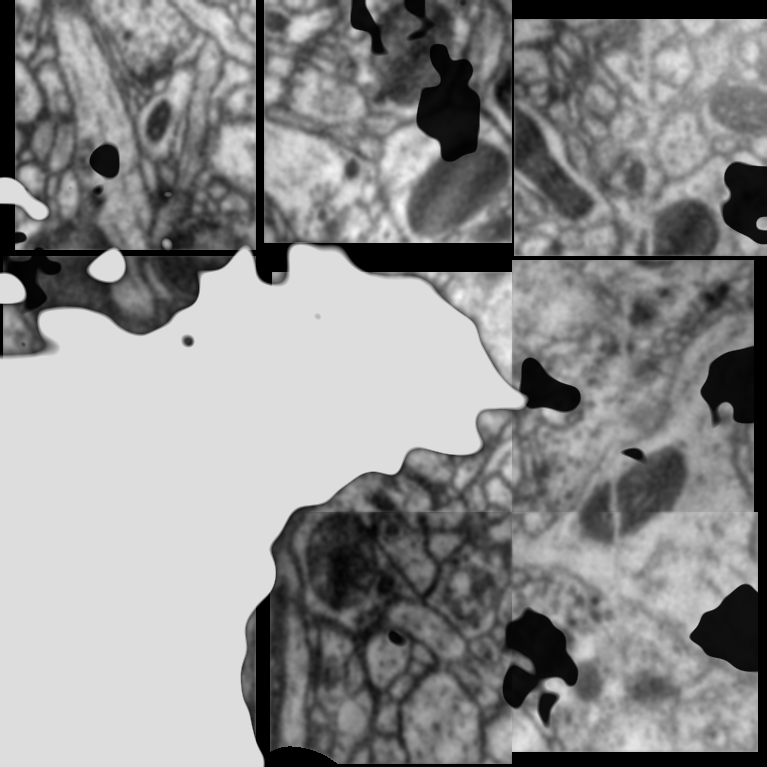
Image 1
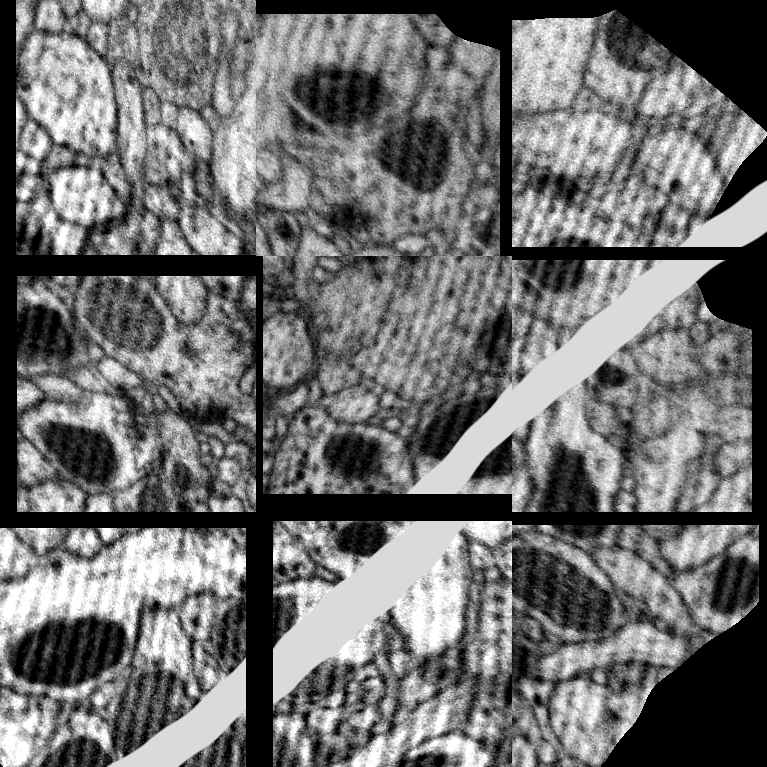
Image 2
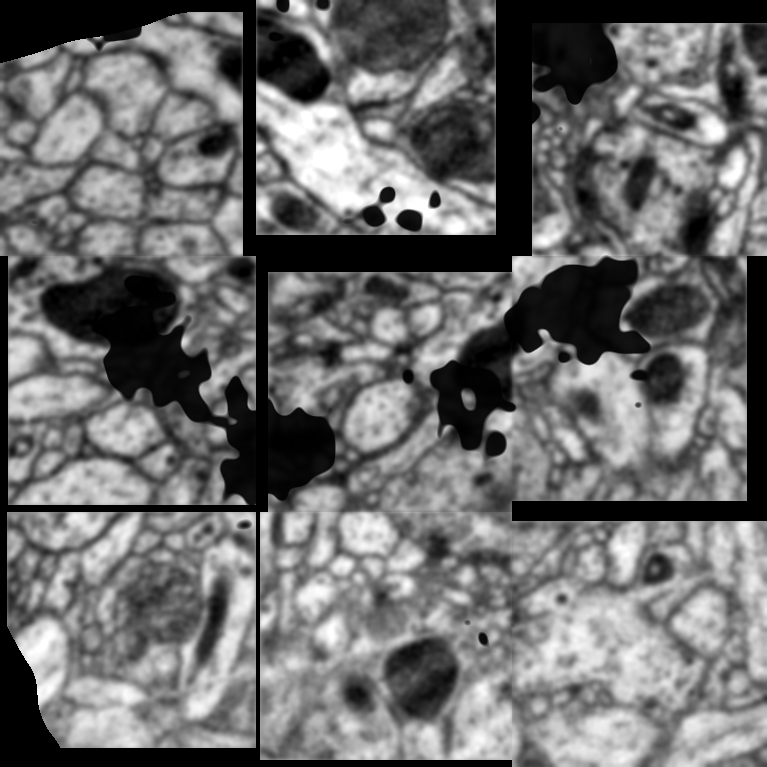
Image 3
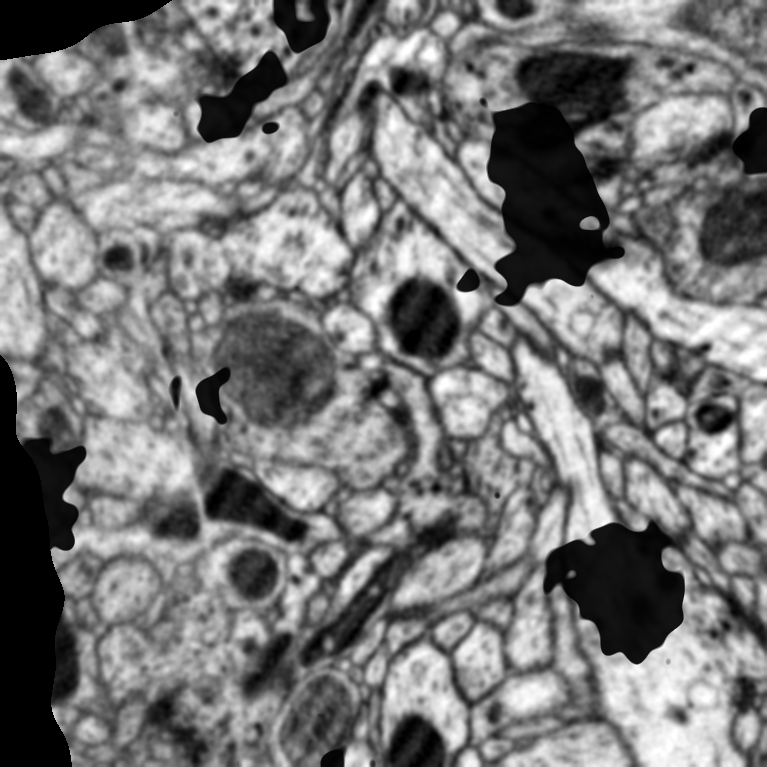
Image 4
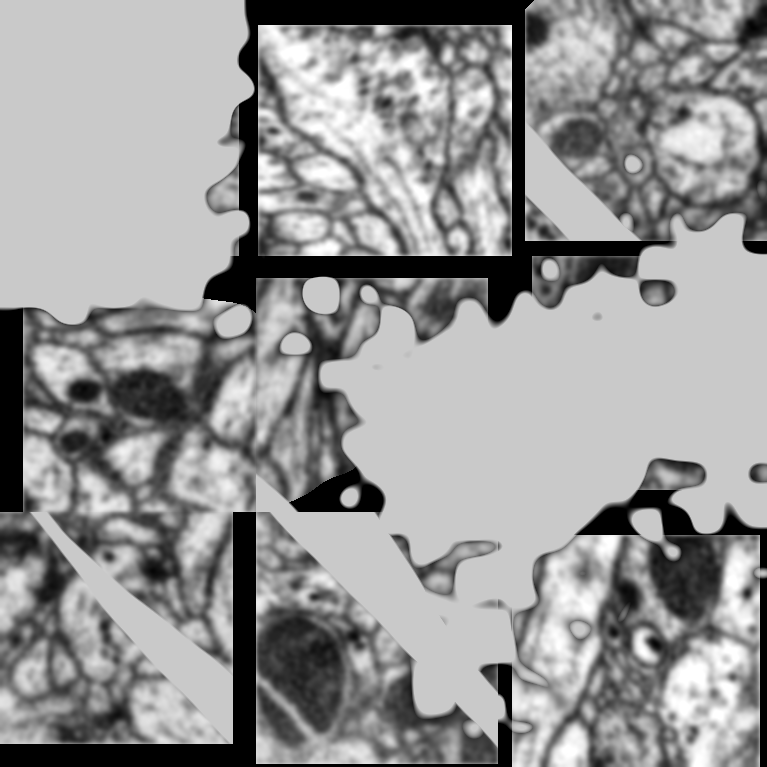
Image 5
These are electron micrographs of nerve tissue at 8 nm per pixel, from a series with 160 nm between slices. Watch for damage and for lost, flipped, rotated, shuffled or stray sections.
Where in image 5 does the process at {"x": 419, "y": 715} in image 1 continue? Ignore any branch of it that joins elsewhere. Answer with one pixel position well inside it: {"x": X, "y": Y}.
{"x": 680, "y": 119}

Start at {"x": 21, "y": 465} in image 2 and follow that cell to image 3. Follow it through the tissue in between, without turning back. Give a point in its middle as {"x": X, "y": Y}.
{"x": 165, "y": 202}

